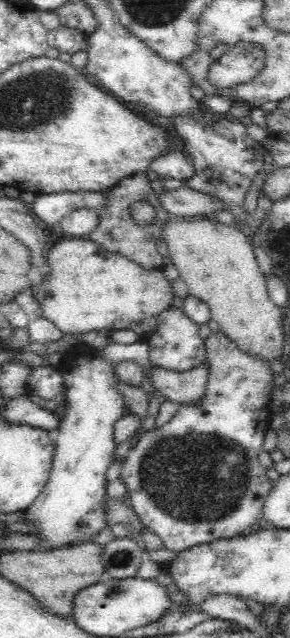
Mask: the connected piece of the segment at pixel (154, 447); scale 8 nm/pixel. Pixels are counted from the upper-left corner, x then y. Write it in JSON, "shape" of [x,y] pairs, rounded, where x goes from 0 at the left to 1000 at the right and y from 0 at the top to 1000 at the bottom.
{"shape":[[[762,519],[728,520],[703,536],[721,574],[707,619],[669,636],[621,635],[607,649],[559,668],[483,674],[466,701],[417,724],[410,751],[438,763],[445,793],[472,803],[497,829],[541,837],[562,857],[600,865],[852,835],[866,823],[907,813],[903,798],[941,760],[890,721],[938,650],[928,616],[941,607],[941,582],[928,566],[845,553]]]}

